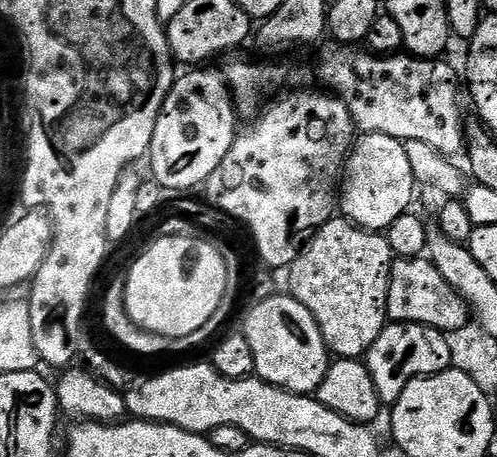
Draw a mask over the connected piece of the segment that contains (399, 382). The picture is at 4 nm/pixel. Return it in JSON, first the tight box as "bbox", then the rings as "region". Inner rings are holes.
{"bbox":[363,322,453,405],"region":[[[390,322],[375,337],[371,349],[363,357],[382,404],[391,405],[407,389],[411,381],[425,375],[438,375],[453,367],[452,345],[446,332],[418,323]]]}

